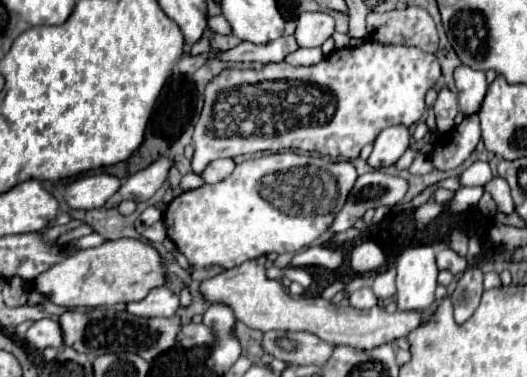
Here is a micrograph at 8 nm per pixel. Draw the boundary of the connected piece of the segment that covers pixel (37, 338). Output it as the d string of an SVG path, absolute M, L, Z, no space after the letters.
M40 319L30 325L26 331L26 341L36 349L44 351L46 347L62 347L62 329L60 323L54 319Z

